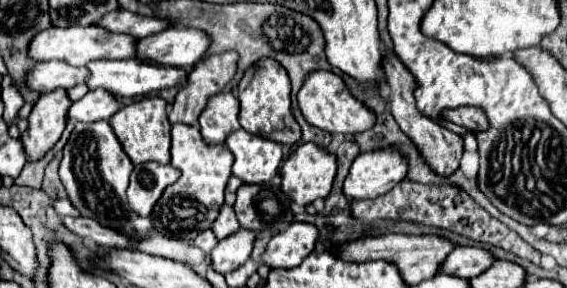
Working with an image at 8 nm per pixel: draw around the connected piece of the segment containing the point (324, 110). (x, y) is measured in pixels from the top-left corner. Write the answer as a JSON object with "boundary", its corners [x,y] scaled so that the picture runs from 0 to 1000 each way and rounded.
{"boundary":[[[556,243],[541,264],[541,278],[534,285],[527,326],[527,382],[534,396],[534,410],[549,431],[559,438],[580,465],[630,465],[630,458],[644,458],[651,444],[658,444],[661,431],[661,403],[626,340],[612,319],[608,285],[587,257],[584,243]]]}

